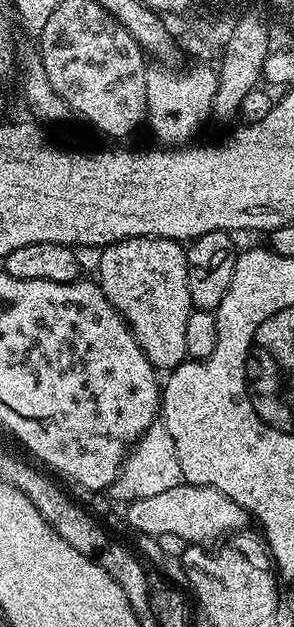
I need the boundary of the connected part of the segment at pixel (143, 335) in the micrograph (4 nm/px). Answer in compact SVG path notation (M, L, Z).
M127 238L103 247L100 254L100 275L98 281L102 292L113 308L124 318L132 330L136 343L160 372L171 372L188 358L186 352L186 320L192 315L193 305L188 287L188 256L181 243L171 238Z

